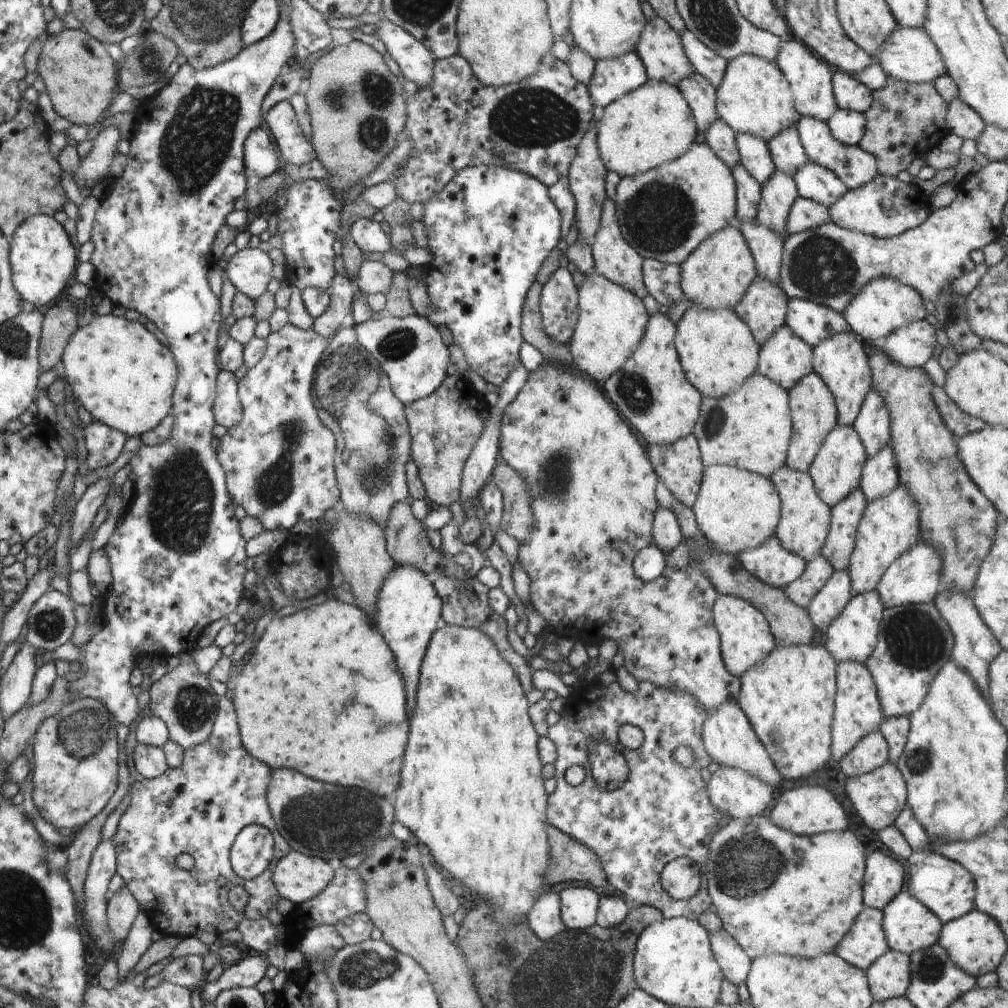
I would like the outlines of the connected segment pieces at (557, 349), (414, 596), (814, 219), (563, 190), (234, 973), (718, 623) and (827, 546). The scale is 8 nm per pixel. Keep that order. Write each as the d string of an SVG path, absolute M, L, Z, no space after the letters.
M535 281L522 308L521 334L523 340L534 346L547 361L560 360L562 364L573 364L570 350L552 342L542 328L542 318L539 308L540 296L543 285Z
M396 566L384 580L378 597L377 619L374 626L380 632L396 660L406 694L407 713L416 708L416 694L420 680L420 670L428 644L436 632L441 618L441 601L434 590L432 577L426 576L415 566Z
M798 196L794 204L792 204L786 220L786 234L799 234L804 230L816 228L816 226L828 222L831 222L828 207L818 204L814 200Z
M569 176L559 178L558 183L549 187L548 195L562 216L562 236L572 246L578 239L576 236L576 200L570 192Z
M264 955L250 956L249 958L245 956L241 962L238 962L237 964L228 964L227 966L224 966L224 972L220 978L213 982L207 981L206 984L204 984L201 994L203 1004L208 1004L208 1002L210 1002L210 1004L214 1004L216 998L219 997L226 989L232 989L235 987L256 987L257 984L265 978L265 974L269 966L270 965Z
M720 595L712 604L713 626L719 634L720 649L726 671L740 679L748 668L756 665L760 658L770 654L776 647L774 634L764 614L736 595Z
M852 488L847 496L831 509L830 529L820 555L832 564L833 570L847 570L854 550L856 530L864 510L866 496L860 488Z

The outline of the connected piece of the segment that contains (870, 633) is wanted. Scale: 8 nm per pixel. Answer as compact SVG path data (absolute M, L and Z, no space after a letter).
M876 590L854 594L844 606L844 610L836 616L836 620L830 622L825 631L825 648L836 663L846 660L865 663L876 648L880 622L885 610L883 604Z

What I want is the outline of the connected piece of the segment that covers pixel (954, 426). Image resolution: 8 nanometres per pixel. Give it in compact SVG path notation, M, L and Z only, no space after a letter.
M932 386L932 400L934 400L940 418L948 426L954 438L970 434L970 432L978 432L988 426L988 422L973 418L970 414L960 410L940 386Z

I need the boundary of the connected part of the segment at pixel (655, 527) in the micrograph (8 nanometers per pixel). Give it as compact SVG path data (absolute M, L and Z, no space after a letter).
M657 508L652 524L653 544L665 554L669 554L683 539L674 512L668 508Z

